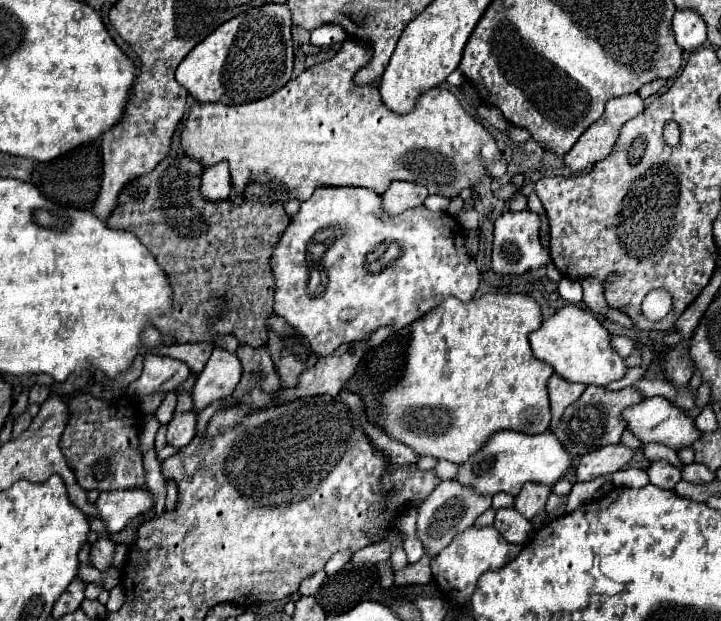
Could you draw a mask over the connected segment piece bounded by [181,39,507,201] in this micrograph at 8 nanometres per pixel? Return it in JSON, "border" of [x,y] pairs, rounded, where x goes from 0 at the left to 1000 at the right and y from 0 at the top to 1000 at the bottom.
{"border":[[[481,63],[462,95],[420,114],[368,159],[337,169],[270,166],[251,211],[251,240],[284,272],[304,259],[315,259],[326,314],[334,314],[345,295],[359,295],[387,298],[401,317],[415,324],[426,324],[445,298],[509,301],[520,311],[531,311],[545,291],[581,295],[589,298],[598,314],[606,311],[628,320],[639,304],[656,301],[673,279],[684,288],[700,282],[703,262],[695,256],[687,224],[667,198],[642,179],[628,150],[620,143],[595,143],[581,153],[570,182],[545,182],[528,163],[523,137],[495,137],[490,130],[492,114],[509,108],[509,101],[515,101],[515,82],[492,63]]]}

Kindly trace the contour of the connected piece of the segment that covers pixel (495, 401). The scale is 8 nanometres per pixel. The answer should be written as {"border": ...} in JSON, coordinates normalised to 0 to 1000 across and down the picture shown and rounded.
{"border":[[[675,472],[650,485],[617,481],[592,507],[570,520],[570,543],[562,565],[559,601],[528,636],[526,688],[548,710],[570,720],[581,736],[603,736],[642,746],[689,694],[712,691],[734,700],[761,691],[759,614],[767,591],[739,575],[734,536],[753,520],[745,485],[734,475]]]}

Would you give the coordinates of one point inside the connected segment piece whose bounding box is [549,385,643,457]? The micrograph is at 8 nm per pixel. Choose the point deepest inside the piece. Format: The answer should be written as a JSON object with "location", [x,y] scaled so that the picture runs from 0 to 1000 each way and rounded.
{"location":[822,678]}

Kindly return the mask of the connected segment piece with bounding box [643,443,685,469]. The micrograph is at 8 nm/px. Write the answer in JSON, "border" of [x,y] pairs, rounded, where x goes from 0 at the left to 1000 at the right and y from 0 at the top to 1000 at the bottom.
{"border":[[[900,713],[900,717],[895,717],[895,720],[892,720],[892,729],[895,729],[895,736],[897,736],[900,742],[922,739],[922,742],[928,742],[931,749],[936,749],[939,755],[947,755],[947,752],[950,752],[947,746],[942,746],[942,736],[939,736],[939,729],[936,729],[933,723],[928,723],[928,720],[920,720],[920,717]]]}

